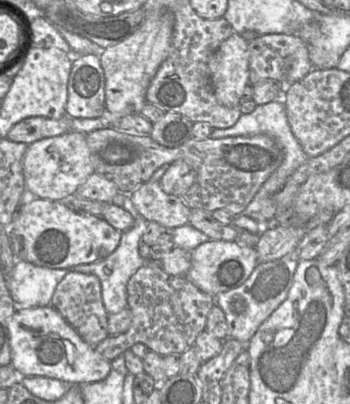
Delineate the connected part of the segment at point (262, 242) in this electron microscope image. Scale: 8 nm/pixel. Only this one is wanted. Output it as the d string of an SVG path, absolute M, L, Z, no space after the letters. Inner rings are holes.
M270 225L265 228L255 246L257 265L292 253L305 234L304 227Z

